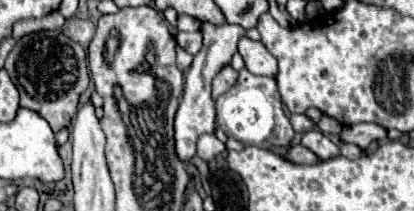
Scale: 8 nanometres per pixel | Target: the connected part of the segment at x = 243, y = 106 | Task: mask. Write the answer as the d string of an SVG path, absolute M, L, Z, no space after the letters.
M246 69L240 71L240 77L234 87L216 99L216 119L218 127L228 137L234 137L244 145L282 147L290 145L290 141L294 139L294 129L282 111L276 79L258 77Z

